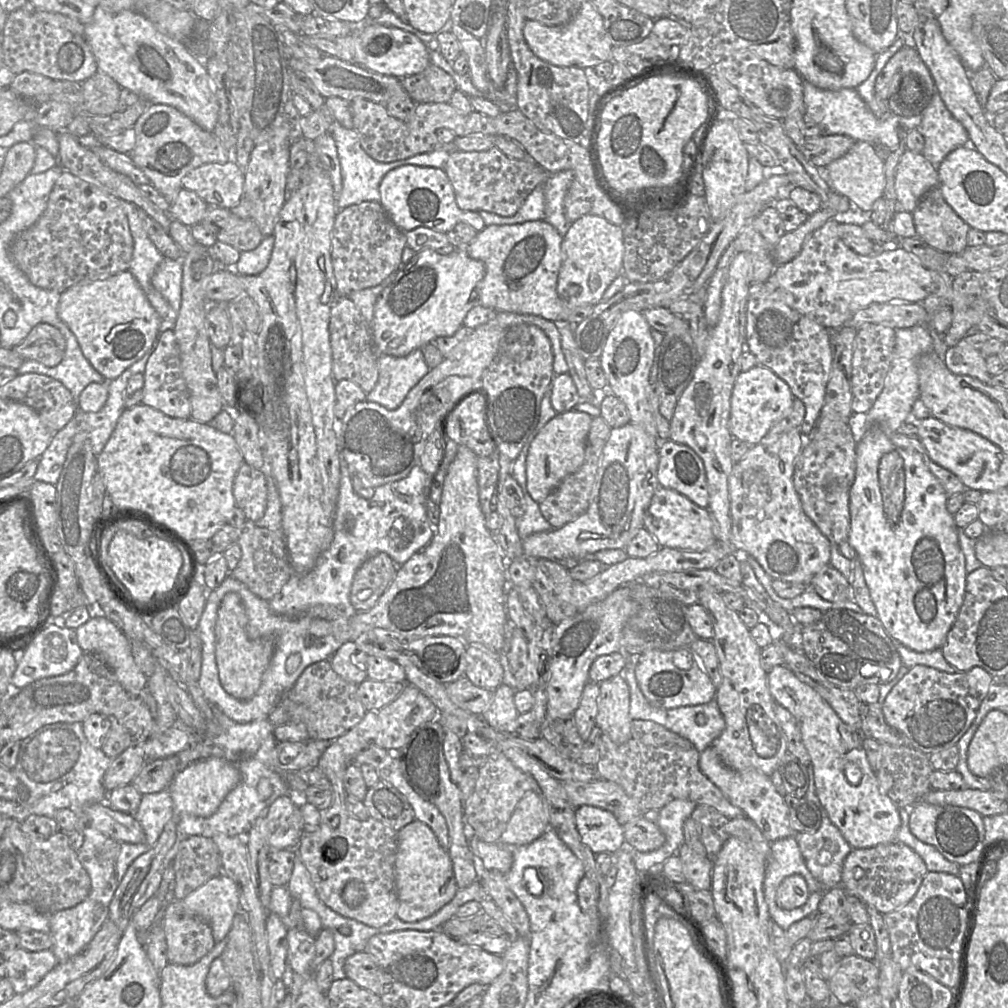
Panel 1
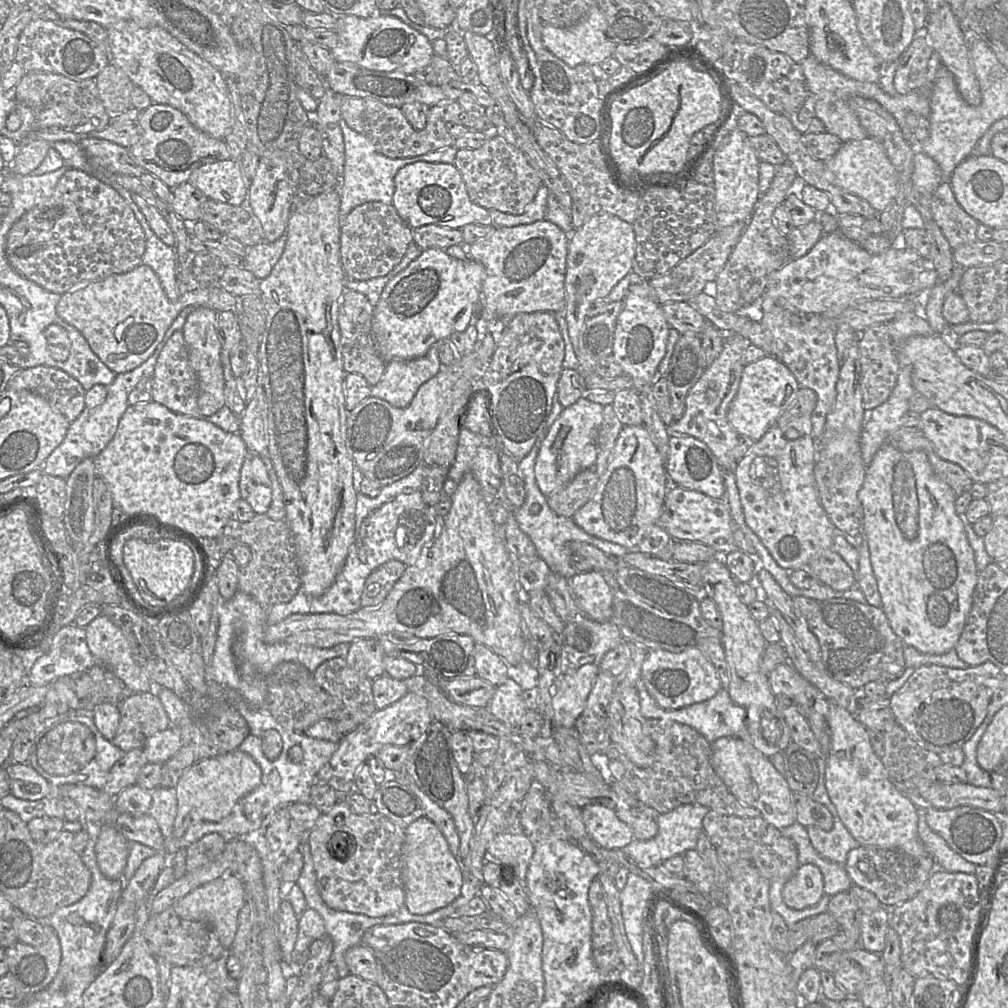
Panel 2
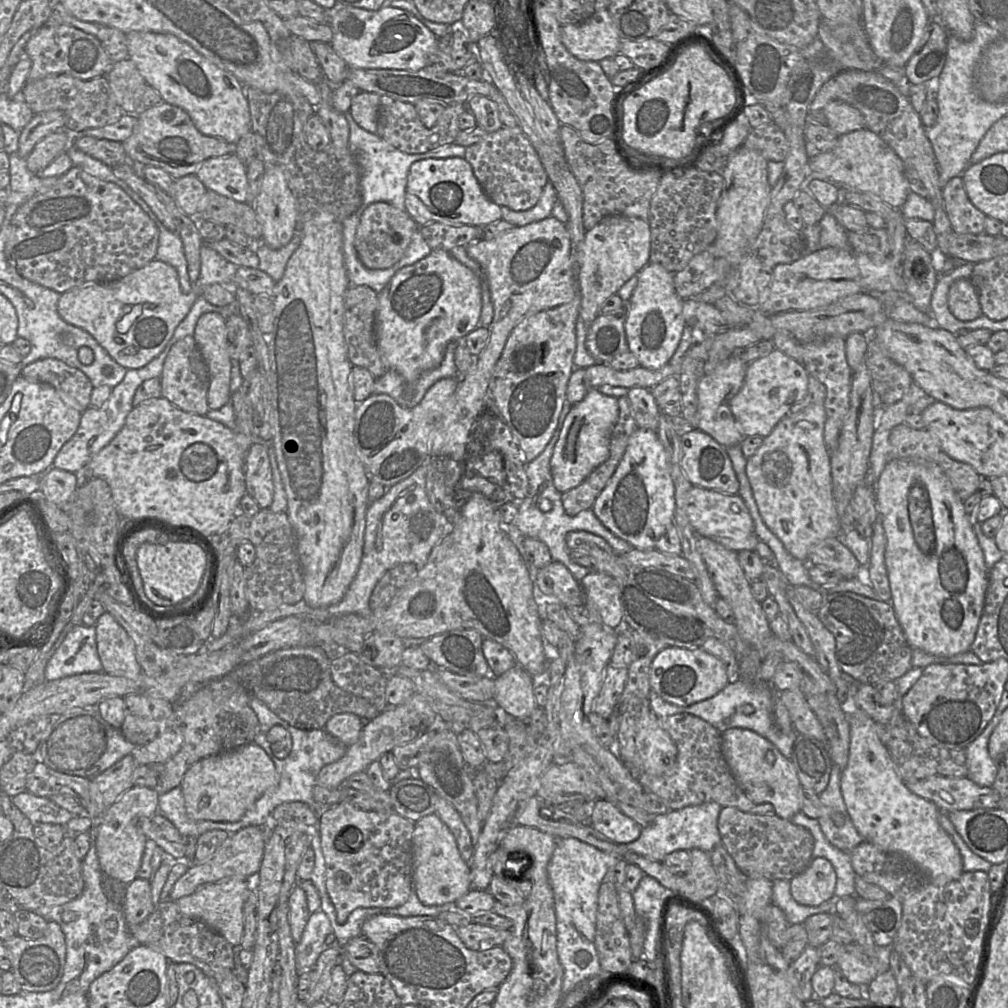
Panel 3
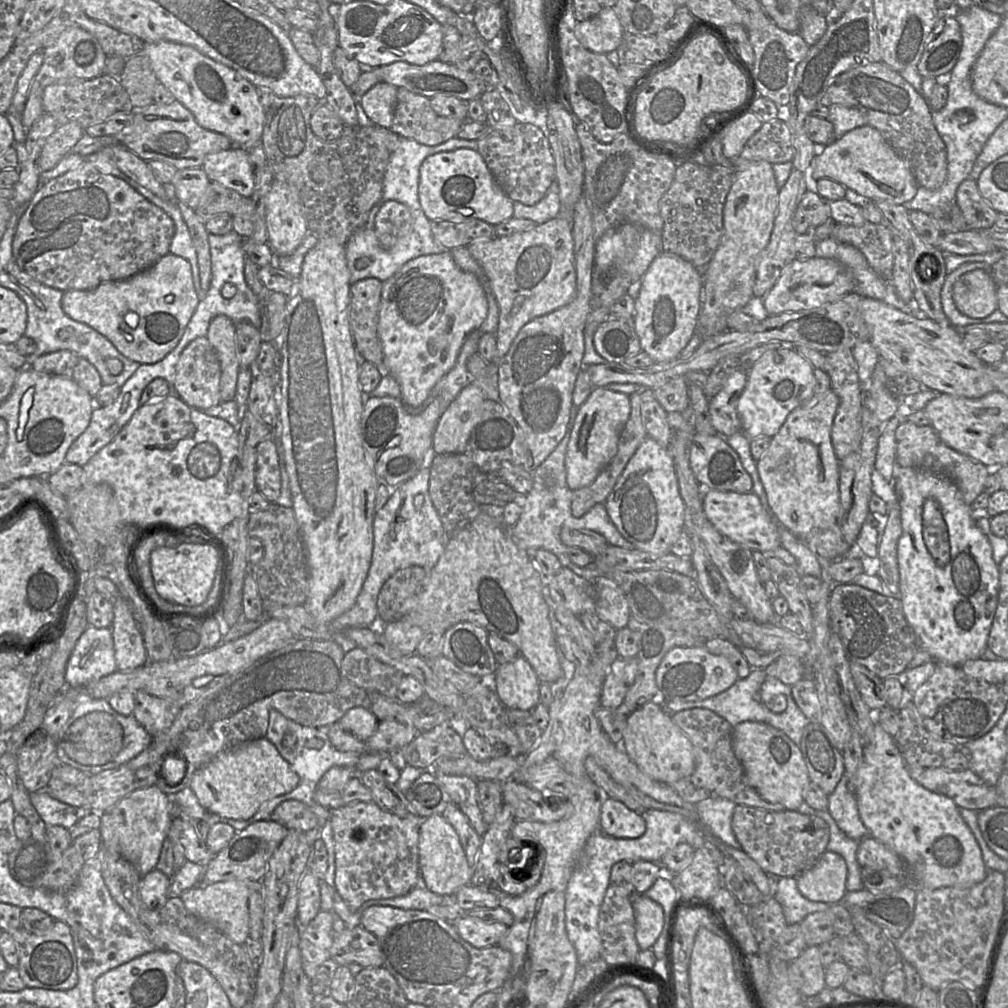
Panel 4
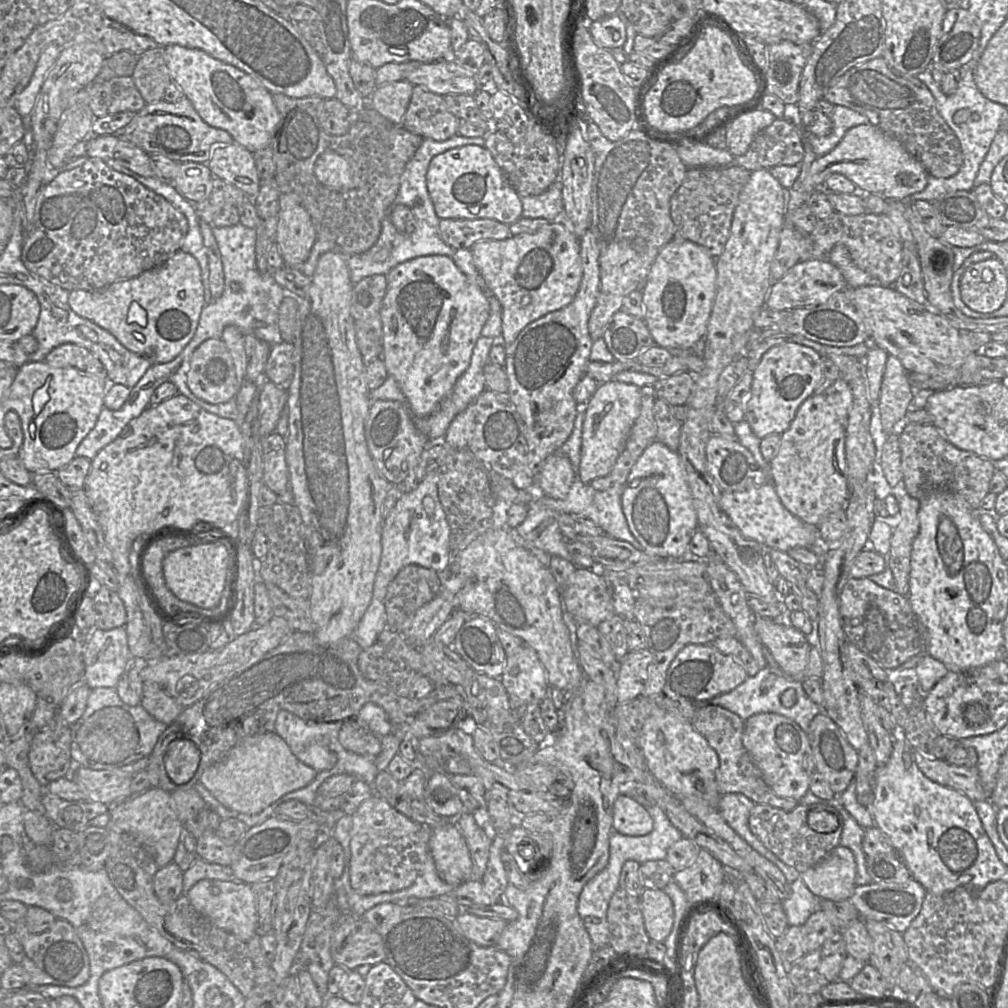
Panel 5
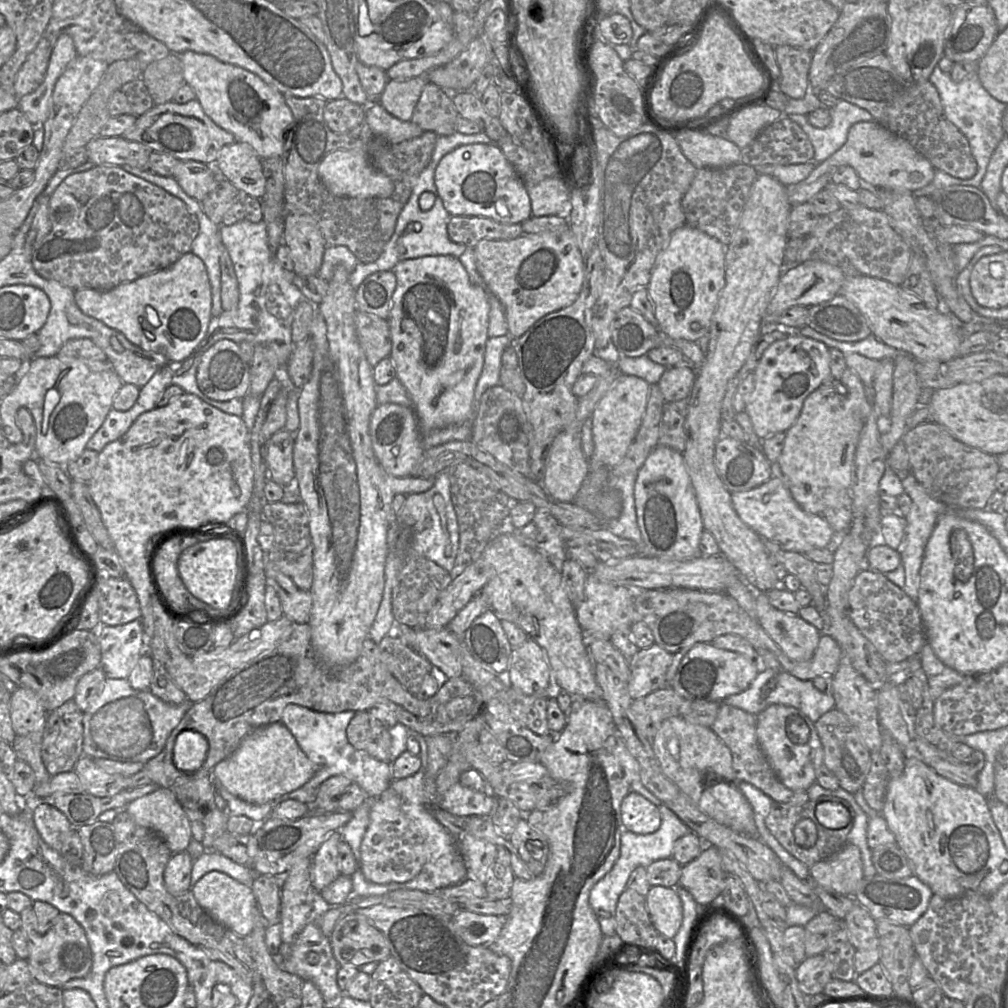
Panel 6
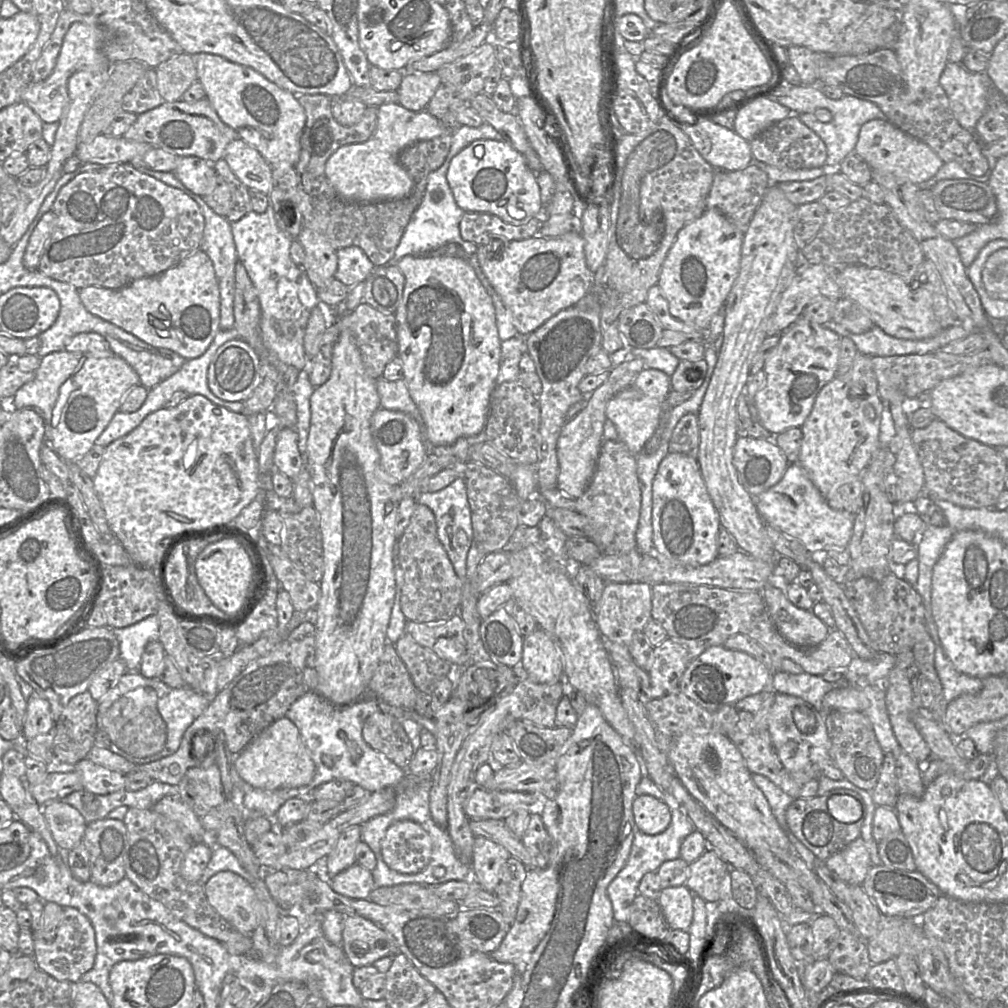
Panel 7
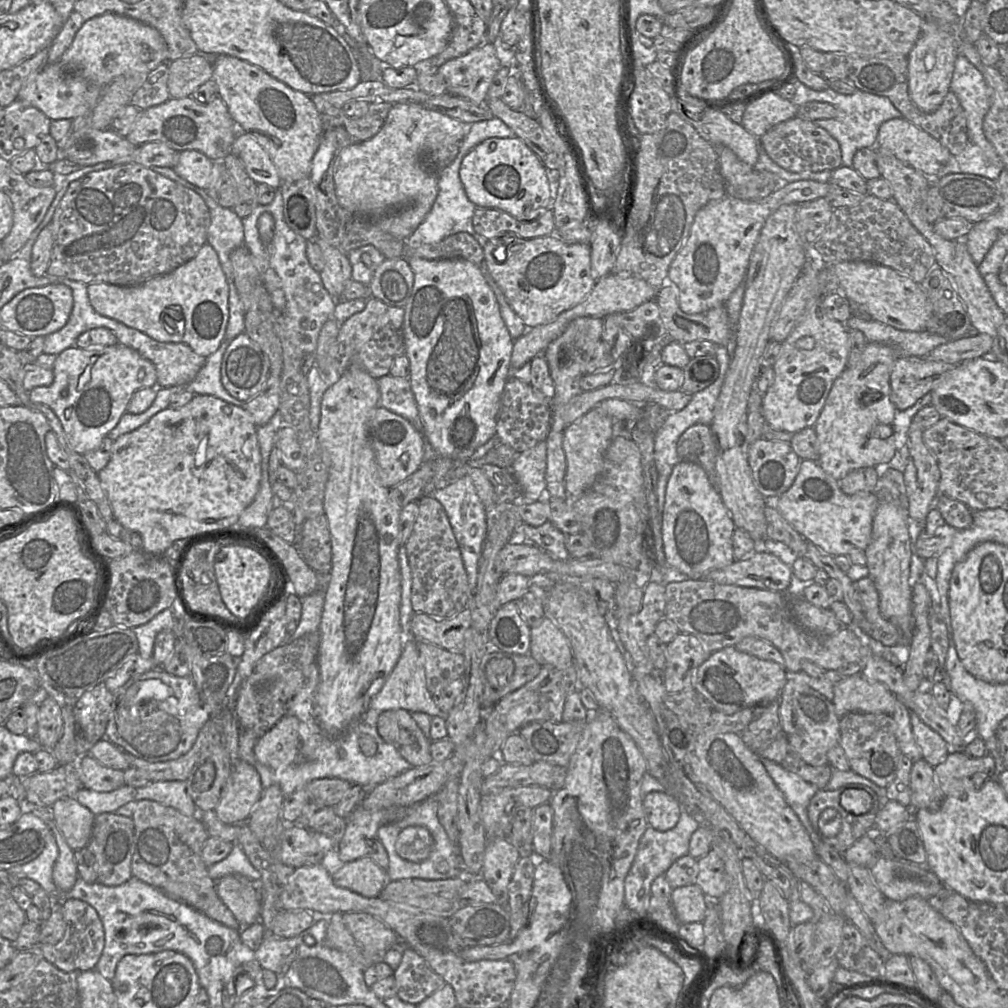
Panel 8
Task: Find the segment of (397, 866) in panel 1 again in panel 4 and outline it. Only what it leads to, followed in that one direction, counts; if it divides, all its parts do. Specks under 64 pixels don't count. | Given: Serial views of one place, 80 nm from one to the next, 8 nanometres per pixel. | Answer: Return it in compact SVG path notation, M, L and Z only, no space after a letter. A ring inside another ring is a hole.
M433 814L421 820L419 826L418 854L420 877L430 891L438 895L454 895L461 887L470 884L473 868L467 861L457 832L442 815Z

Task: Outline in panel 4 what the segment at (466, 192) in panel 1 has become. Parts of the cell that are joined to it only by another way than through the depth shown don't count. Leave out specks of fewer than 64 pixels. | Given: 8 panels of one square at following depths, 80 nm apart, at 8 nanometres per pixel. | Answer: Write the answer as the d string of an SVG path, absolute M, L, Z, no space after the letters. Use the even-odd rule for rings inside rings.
M517 123L513 137L508 140L496 130L488 132L478 140L477 149L485 160L495 181L514 202L531 206L539 202L556 178L555 160L547 135L531 123Z

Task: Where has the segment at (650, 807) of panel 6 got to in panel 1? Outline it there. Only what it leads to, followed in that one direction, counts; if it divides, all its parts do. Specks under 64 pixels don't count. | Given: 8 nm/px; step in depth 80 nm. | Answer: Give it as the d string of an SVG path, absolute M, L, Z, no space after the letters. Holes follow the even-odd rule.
M592 805L575 809L577 830L592 852L616 854L625 847L624 828L614 814Z

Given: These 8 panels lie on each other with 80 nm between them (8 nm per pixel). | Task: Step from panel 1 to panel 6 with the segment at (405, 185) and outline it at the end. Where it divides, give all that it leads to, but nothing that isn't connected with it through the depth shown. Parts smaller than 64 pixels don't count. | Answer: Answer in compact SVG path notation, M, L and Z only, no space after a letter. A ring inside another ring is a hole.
M495 143L462 145L447 153L435 169L434 182L451 216L484 216L505 224L521 224L532 216L523 180Z

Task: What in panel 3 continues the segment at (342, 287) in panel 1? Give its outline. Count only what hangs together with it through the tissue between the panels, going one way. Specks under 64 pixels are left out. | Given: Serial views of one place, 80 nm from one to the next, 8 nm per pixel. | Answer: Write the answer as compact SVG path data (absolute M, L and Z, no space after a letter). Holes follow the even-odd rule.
M386 202L368 205L361 217L355 234L358 259L368 269L387 269L397 263L406 252L418 225L405 210Z

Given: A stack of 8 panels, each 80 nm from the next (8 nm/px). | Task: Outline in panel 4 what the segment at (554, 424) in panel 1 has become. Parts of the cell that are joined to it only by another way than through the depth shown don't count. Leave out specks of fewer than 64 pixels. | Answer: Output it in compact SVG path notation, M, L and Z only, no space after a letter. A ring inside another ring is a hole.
M595 387L578 407L565 456L566 482L573 491L590 484L617 453L621 432L631 413L630 396Z

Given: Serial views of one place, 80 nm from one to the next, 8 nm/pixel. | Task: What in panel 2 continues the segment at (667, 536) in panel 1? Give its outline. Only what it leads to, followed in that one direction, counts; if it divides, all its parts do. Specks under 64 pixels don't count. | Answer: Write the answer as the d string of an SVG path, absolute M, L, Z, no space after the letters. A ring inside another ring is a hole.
M675 486L668 489L657 526L668 532L675 541L701 543L728 554L735 551L731 521L726 499L713 499L702 492Z

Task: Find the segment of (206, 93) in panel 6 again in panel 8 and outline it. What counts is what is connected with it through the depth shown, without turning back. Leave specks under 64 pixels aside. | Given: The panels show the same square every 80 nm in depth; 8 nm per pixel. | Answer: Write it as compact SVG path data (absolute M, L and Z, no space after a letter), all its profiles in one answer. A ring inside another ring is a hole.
M216 56L212 68L211 80L217 85L218 98L227 106L238 130L253 135L266 150L280 179L298 181L308 178L322 135L321 118L310 96L234 57Z

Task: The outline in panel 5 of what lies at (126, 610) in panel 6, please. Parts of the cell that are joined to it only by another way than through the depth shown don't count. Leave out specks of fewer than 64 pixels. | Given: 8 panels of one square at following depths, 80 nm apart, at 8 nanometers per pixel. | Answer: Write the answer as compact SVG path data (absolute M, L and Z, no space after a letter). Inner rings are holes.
M102 585L93 597L96 612L95 627L110 630L125 626L127 615L118 593Z

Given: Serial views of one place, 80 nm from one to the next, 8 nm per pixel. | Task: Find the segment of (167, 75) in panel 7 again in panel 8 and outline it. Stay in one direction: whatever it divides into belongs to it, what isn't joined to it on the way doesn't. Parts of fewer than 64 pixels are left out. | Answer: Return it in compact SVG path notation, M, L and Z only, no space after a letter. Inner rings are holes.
M201 54L168 62L167 87L170 98L190 97L201 85L212 79L212 62Z

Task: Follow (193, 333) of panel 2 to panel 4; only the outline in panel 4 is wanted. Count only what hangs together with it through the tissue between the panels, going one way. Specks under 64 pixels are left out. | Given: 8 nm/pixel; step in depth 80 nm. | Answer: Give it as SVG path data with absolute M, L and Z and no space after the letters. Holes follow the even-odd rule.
M218 315L211 320L205 336L215 349L220 362L222 402L233 400L236 394L240 362L235 334L235 323L224 315Z

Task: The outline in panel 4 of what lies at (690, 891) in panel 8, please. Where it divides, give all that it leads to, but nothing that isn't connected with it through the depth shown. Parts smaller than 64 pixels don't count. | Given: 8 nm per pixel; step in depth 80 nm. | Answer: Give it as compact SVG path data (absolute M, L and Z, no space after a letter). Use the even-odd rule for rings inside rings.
M643 894L630 895L635 917L635 937L640 950L651 949L664 927L664 910Z

